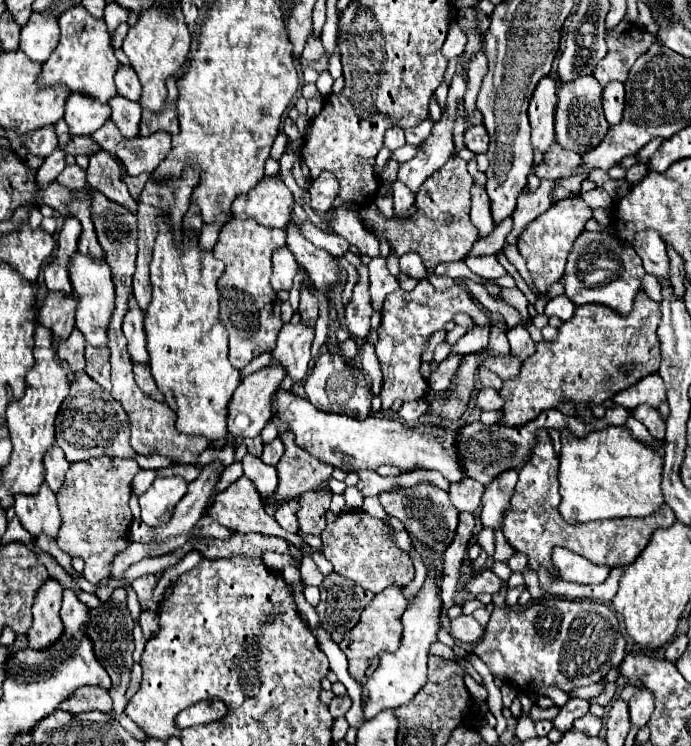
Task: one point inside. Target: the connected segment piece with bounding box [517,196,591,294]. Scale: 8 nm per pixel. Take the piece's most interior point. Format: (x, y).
(545, 244)

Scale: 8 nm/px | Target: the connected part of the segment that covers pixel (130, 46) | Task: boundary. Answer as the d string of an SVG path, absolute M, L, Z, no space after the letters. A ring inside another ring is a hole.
M179 2L173 4L175 14L165 14L159 8L149 8L145 10L137 24L133 28L129 28L127 38L123 40L123 52L127 54L133 70L139 76L141 82L141 98L139 104L141 108L149 110L149 112L161 112L161 108L165 106L165 98L167 98L167 78L169 76L177 76L189 56L189 44L191 44L191 36L187 30L187 24L183 20L181 14L181 6Z

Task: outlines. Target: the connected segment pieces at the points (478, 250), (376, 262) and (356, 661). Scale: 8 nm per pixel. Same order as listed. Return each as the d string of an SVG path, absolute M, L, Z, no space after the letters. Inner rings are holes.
M507 216L501 224L497 224L497 228L493 230L491 236L487 236L485 240L477 240L477 244L473 244L469 256L479 256L479 254L497 254L503 248L503 242L507 238L509 228L513 226L513 218Z
M382 256L371 259L369 263L369 280L371 280L371 288L369 288L371 304L373 304L375 310L381 310L383 300L385 300L387 294L397 292L401 288L397 278L389 274L386 267L386 258Z
M389 586L385 588L383 592L375 594L375 598L369 602L369 608L365 608L365 612L361 612L361 618L357 622L355 628L351 628L345 638L339 642L339 648L345 652L347 660L349 660L349 674L355 678L355 680L363 680L365 676L365 670L369 668L371 660L383 652L383 650L397 650L399 646L399 640L401 640L401 614L405 612L407 608L407 600L401 592L399 586Z

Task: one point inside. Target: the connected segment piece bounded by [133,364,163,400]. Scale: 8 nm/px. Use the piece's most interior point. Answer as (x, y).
(143, 377)

